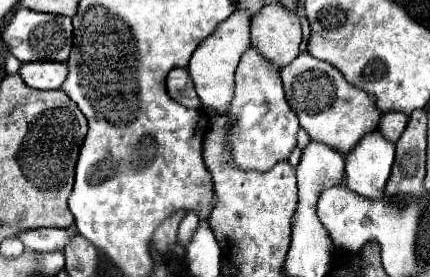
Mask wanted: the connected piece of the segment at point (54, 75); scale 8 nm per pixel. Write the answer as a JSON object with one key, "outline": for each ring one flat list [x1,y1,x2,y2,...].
{"outline":[[22,62,20,66,22,80,36,90,54,90,60,88,68,76,66,62]]}

